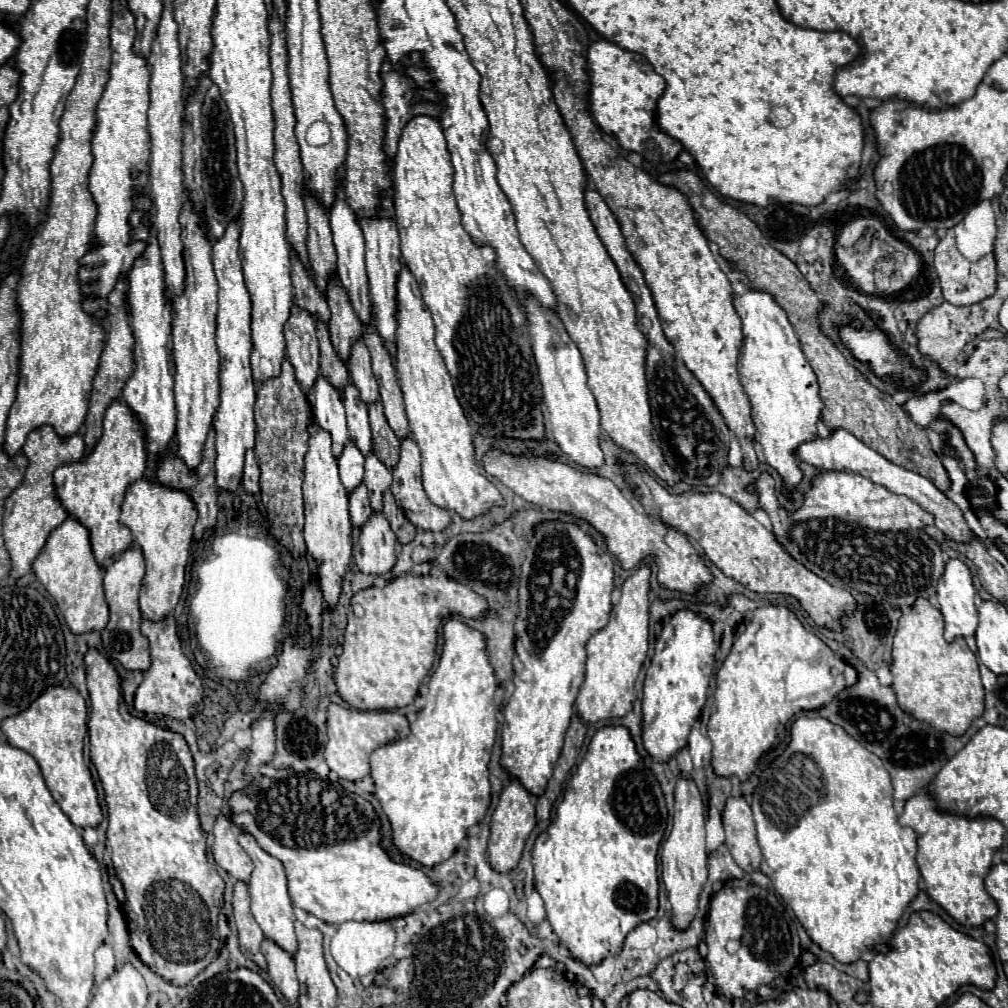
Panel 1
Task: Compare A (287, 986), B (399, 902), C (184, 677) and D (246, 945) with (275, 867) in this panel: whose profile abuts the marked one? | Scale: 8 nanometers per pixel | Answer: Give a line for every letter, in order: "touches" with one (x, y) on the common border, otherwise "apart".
A: touches (279, 945)
B: touches (275, 858)
C: apart
D: touches (251, 911)

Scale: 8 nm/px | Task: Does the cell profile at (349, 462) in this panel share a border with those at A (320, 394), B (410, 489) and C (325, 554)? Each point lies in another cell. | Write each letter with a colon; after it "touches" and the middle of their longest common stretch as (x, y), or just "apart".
A: touches (343, 447)
B: apart
C: touches (339, 476)

